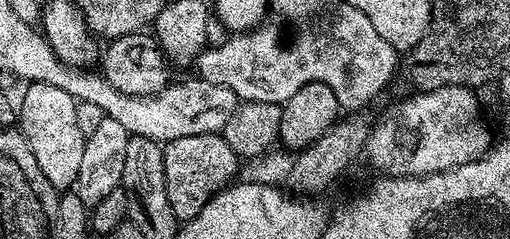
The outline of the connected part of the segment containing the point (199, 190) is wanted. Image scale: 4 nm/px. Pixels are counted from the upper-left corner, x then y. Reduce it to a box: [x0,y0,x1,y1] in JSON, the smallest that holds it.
[163,132,242,222]

